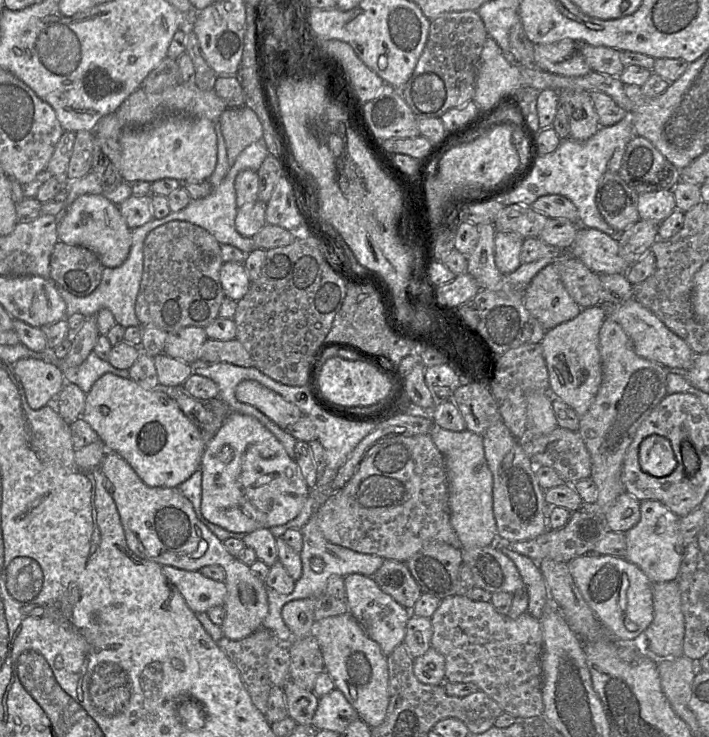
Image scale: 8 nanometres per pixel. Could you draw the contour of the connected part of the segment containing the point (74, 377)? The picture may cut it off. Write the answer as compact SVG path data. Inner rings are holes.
M94 351L90 352L81 365L64 368L62 372L66 382L76 384L86 394L91 390L93 384L106 373L122 378L129 377L129 370L113 367L108 361L100 359Z

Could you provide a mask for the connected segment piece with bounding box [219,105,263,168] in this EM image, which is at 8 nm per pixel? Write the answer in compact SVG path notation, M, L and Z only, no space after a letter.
M245 105L227 107L220 115L219 123L227 148L230 168L247 146L262 139L262 125L257 115Z

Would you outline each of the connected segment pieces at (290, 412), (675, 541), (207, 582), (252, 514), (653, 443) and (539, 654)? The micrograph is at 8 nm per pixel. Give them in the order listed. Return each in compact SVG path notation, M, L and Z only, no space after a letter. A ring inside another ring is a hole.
M254 380L241 381L236 387L236 398L254 406L285 430L303 415L295 404Z
M658 500L640 501L640 520L628 531L625 559L637 565L652 583L677 581L684 545L679 531L679 517Z
M162 565L163 574L172 582L194 613L207 612L210 608L224 604L227 588L224 582L205 577L198 571L189 571L170 565Z
M230 412L217 433L209 439L209 441L207 441L199 469L202 472L201 512L209 522L230 532L247 534L257 529L269 529L273 526L284 525L298 516L310 492L296 461L287 454L285 448L275 435L262 425L255 417L238 412Z
M651 435L643 440L639 449L641 468L655 477L671 474L677 461L670 441L660 435Z
M453 595L441 600L431 617L433 634L431 647L445 658L445 681L475 684L497 702L501 709L524 721L542 716L542 683L543 683L543 636L541 622L529 613L524 612L512 619L499 614L488 602L473 601L466 596Z

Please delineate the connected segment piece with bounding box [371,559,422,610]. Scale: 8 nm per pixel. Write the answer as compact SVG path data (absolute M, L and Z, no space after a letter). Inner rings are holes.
M385 559L371 577L384 593L408 610L413 608L422 594L405 562Z

